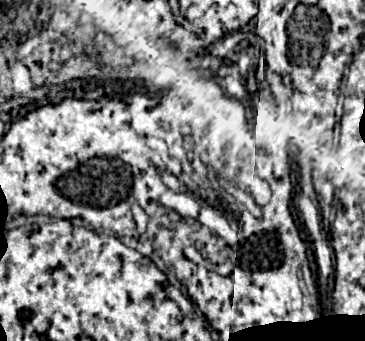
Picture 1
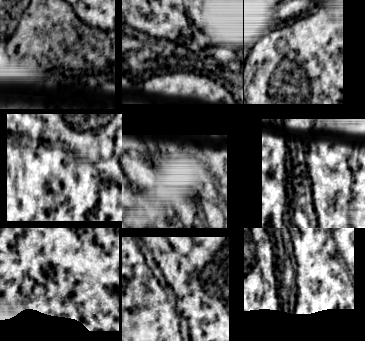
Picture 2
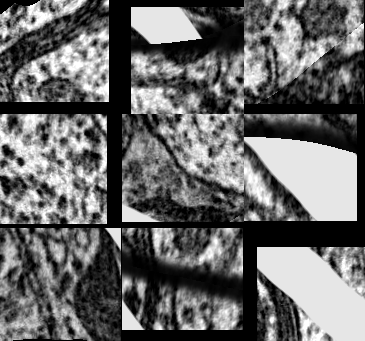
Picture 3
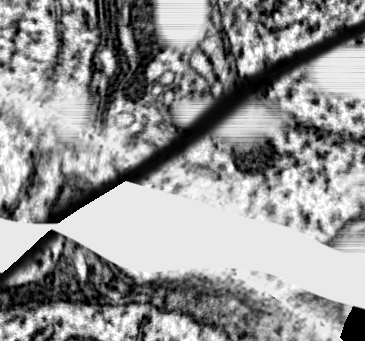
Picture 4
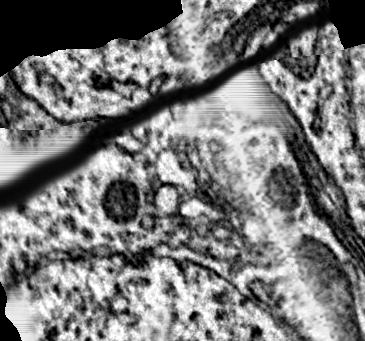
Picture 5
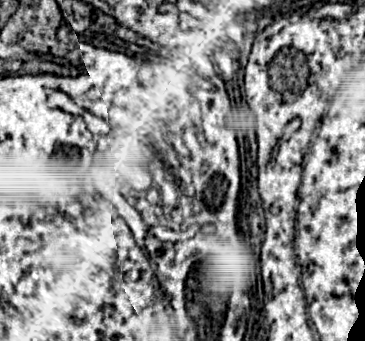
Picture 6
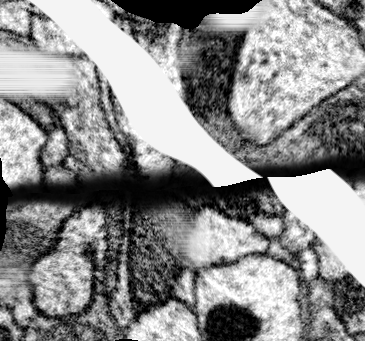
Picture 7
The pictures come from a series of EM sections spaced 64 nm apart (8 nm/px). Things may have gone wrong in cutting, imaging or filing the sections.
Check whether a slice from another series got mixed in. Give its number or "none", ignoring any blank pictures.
7

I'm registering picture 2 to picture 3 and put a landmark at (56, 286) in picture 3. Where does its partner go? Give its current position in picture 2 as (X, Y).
(186, 272)

